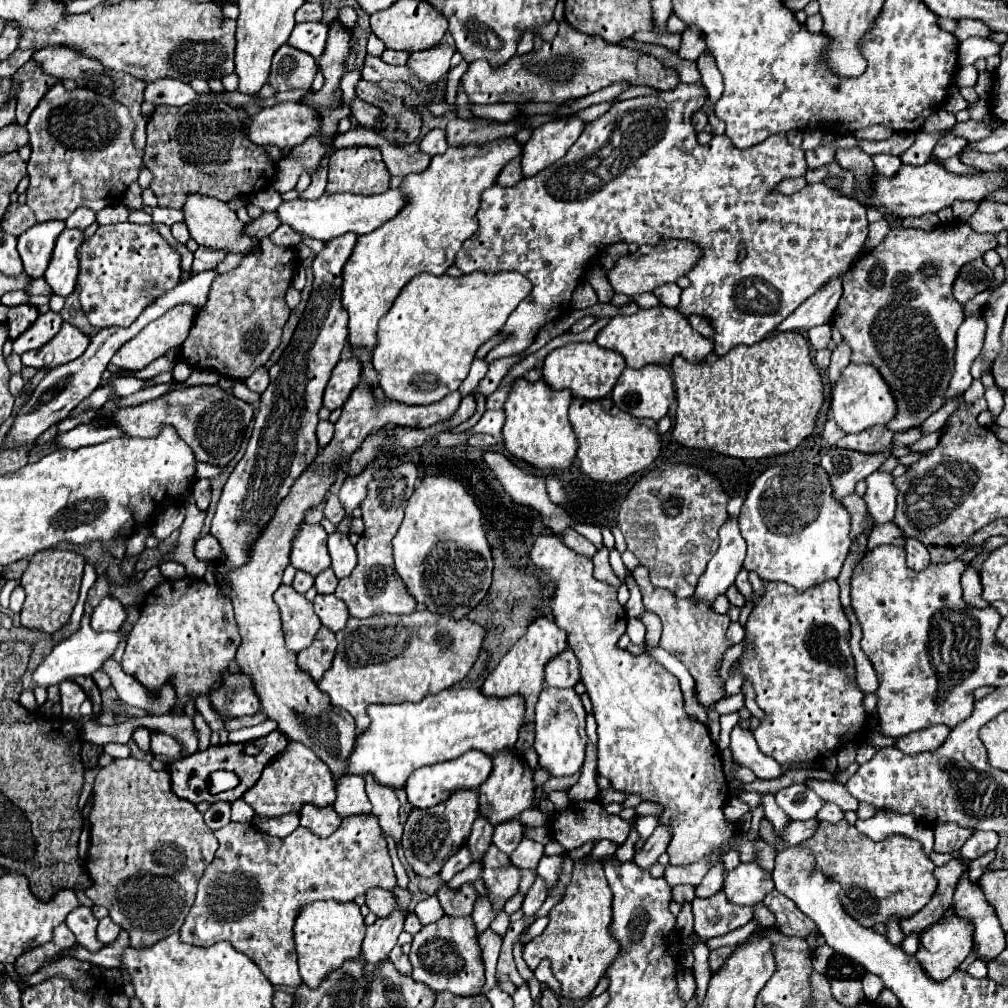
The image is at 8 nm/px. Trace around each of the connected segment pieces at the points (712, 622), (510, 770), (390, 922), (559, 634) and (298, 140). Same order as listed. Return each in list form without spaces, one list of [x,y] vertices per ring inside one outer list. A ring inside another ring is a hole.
[[[638,566],[632,576],[636,578],[640,592],[642,592],[642,602],[648,610],[652,610],[654,614],[660,616],[662,620],[662,638],[660,638],[660,648],[668,650],[670,654],[674,654],[692,674],[692,678],[696,680],[696,692],[702,704],[712,706],[716,700],[724,698],[724,684],[720,680],[720,676],[716,676],[716,662],[722,660],[724,650],[730,646],[724,638],[730,618],[728,614],[716,614],[714,608],[704,608],[704,604],[692,604],[692,598],[676,598],[672,596],[666,588],[656,588],[652,586],[650,578],[648,578],[648,568]]]
[[[506,750],[500,752],[500,756],[492,758],[494,768],[490,778],[480,786],[480,814],[484,814],[492,826],[516,818],[522,810],[530,808],[534,804],[534,782],[532,782],[532,770],[530,766],[514,752]]]
[[[396,886],[394,900],[398,904],[398,910],[394,910],[386,918],[376,920],[372,926],[366,928],[362,950],[364,950],[364,956],[366,956],[366,964],[368,964],[366,966],[368,982],[372,980],[374,966],[380,960],[384,960],[390,954],[390,950],[396,946],[396,938],[404,930],[404,920],[406,920],[406,914],[408,914],[408,906],[412,902],[412,894],[406,888]]]
[[[536,616],[528,628],[526,634],[514,644],[512,650],[500,660],[500,664],[492,670],[492,674],[486,678],[482,692],[486,696],[510,696],[510,694],[522,694],[526,698],[526,722],[534,720],[534,704],[538,700],[540,690],[544,688],[544,664],[560,654],[566,648],[566,632],[560,630],[554,622],[550,622],[546,616]]]
[[[278,102],[252,116],[248,138],[254,144],[274,144],[286,150],[302,144],[316,130],[318,120],[308,106],[300,102]]]

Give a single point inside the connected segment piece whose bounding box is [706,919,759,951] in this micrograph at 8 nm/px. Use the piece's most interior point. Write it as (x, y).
(739, 935)

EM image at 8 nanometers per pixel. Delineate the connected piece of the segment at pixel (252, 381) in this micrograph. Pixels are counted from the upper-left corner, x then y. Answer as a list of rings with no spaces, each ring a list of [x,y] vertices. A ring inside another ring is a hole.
[[[256,368],[256,372],[246,380],[248,388],[262,394],[268,386],[268,370],[266,368]]]

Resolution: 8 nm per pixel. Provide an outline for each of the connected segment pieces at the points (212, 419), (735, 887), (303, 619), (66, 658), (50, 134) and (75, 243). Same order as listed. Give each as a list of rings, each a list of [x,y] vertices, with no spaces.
[[[188,386],[172,390],[156,400],[138,406],[120,406],[110,412],[110,424],[120,428],[126,436],[150,438],[156,436],[162,424],[172,424],[180,438],[194,450],[200,462],[214,466],[226,466],[244,440],[244,432],[252,420],[254,408],[248,402],[238,400],[220,386]]]
[[[748,862],[730,870],[724,878],[724,894],[728,902],[738,906],[754,906],[774,888],[774,882],[766,870]]]
[[[284,584],[274,592],[274,602],[280,608],[286,648],[300,652],[302,648],[310,646],[312,638],[322,626],[314,612],[314,604],[304,594],[298,594],[292,586]]]
[[[84,614],[78,632],[72,634],[70,638],[66,638],[64,642],[60,642],[58,646],[54,646],[52,652],[38,664],[38,668],[32,674],[32,684],[48,688],[48,686],[60,684],[62,680],[74,680],[78,676],[90,676],[92,672],[96,672],[100,668],[100,664],[108,656],[114,654],[118,642],[120,642],[120,634],[118,632],[106,632],[106,634],[94,632],[90,628],[90,616]]]
[[[58,82],[28,118],[32,156],[28,160],[30,186],[26,204],[38,222],[66,220],[78,206],[98,212],[110,204],[120,204],[126,188],[144,166],[142,152],[132,144],[134,122],[124,118],[124,106],[118,102],[118,110],[102,110],[102,102],[94,102],[96,96],[86,88],[68,92]]]
[[[66,228],[52,252],[50,266],[44,274],[44,280],[50,284],[54,294],[68,296],[76,288],[76,272],[80,266],[78,250],[84,244],[84,232],[78,228]]]

